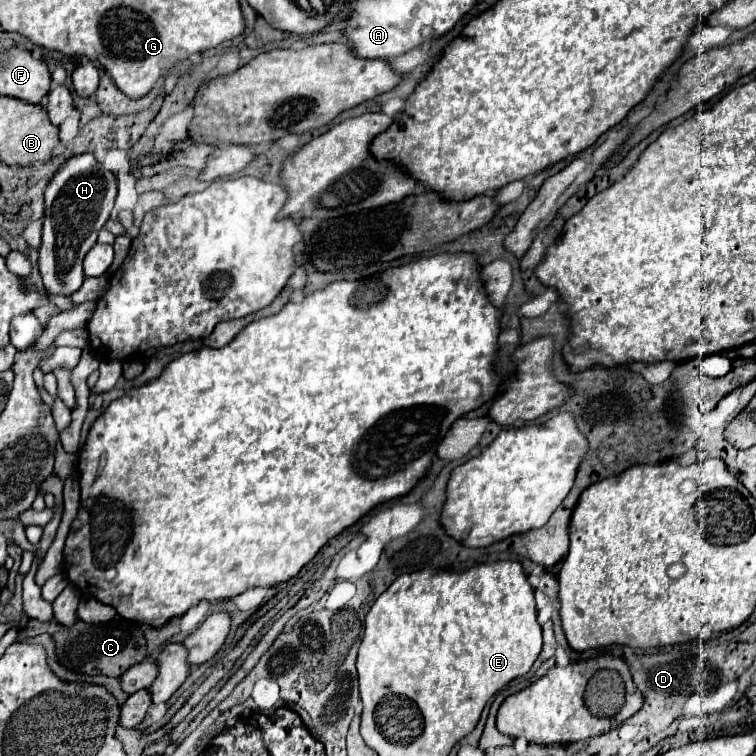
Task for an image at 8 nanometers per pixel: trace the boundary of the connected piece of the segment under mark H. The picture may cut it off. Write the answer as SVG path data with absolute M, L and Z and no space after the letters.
M91 154L75 156L59 168L45 190L43 244L39 248L39 270L49 294L71 296L85 280L83 258L97 242L97 232L109 220L117 194L117 178Z

